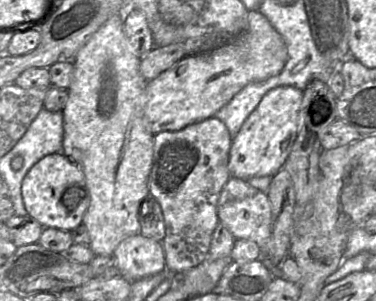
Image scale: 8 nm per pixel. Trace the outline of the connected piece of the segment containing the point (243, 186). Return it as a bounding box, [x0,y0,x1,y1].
[216,176,272,257]

